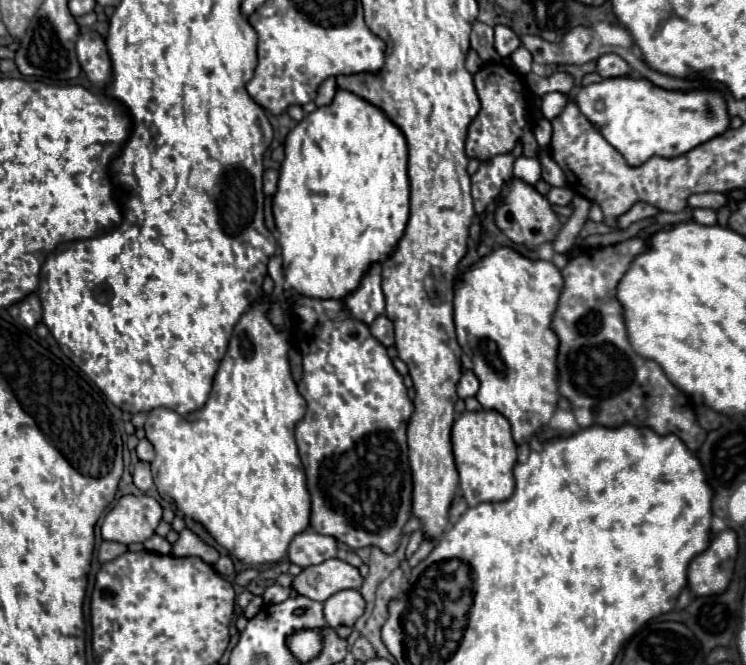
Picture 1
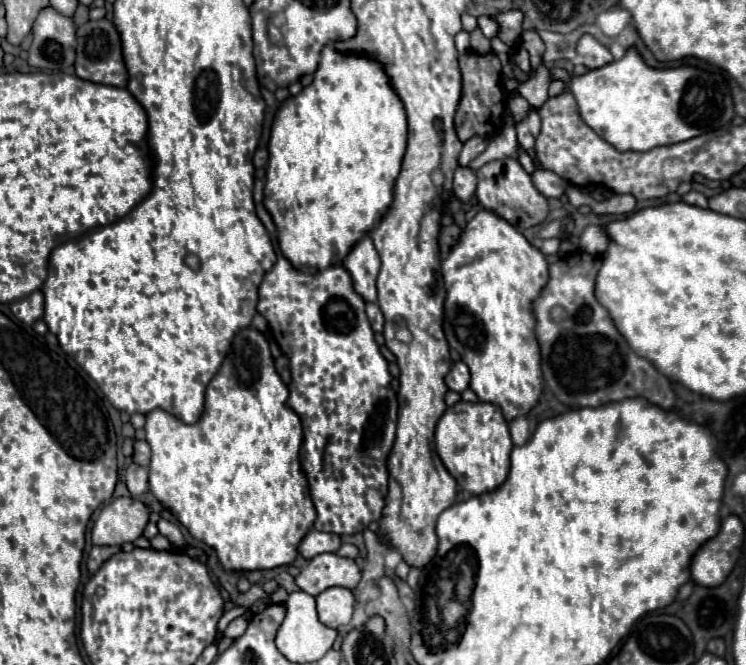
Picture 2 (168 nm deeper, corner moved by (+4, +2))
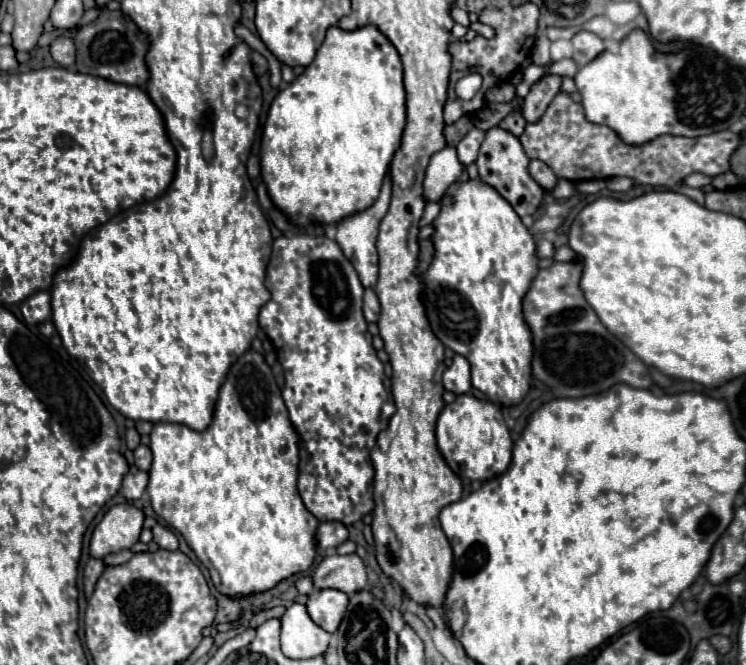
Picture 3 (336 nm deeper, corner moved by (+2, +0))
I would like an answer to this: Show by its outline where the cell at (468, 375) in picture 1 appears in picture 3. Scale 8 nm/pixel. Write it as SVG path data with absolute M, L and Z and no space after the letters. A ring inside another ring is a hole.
M455 356L453 364L443 374L443 386L445 390L453 394L467 394L471 390L471 372L469 362L463 356Z

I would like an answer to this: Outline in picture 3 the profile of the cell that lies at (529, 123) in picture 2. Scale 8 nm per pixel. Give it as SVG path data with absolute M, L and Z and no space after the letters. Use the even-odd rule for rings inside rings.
M545 74L539 82L535 82L529 94L523 100L523 116L527 122L539 122L541 114L545 114L549 102L561 90L561 76Z

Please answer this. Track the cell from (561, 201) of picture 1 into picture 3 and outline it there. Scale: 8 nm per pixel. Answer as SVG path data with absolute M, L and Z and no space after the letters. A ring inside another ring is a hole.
M531 160L529 164L529 174L533 176L533 180L545 190L545 192L551 192L555 186L557 186L557 176L553 174L553 170L549 170L549 166L541 160Z

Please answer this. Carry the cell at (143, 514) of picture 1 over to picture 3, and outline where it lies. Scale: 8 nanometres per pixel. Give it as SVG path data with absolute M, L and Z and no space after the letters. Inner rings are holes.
M115 504L97 524L91 536L91 556L103 558L111 552L131 548L141 534L143 512L133 504Z

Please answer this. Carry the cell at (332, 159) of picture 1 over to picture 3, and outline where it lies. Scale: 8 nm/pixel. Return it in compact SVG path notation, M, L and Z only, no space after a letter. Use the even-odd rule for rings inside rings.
M375 26L353 32L329 28L315 60L275 96L269 108L261 138L261 176L273 204L299 228L309 224L337 226L343 218L367 210L381 192L393 154L401 146L403 130L403 66L395 46Z

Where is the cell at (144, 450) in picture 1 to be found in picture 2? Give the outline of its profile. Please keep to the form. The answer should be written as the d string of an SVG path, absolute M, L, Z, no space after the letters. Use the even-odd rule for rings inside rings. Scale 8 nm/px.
M137 440L135 442L135 452L133 452L133 462L143 466L143 468L149 468L149 460L151 460L151 448L145 440Z

